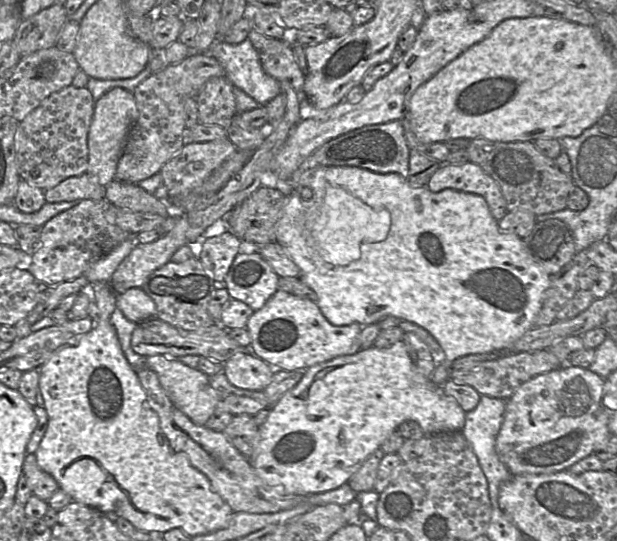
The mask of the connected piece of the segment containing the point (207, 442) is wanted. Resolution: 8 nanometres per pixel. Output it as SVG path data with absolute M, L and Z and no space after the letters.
M145 366L136 373L146 392L147 402L157 413L160 428L167 437L170 446L176 452L187 454L191 464L208 477L213 490L221 496L234 512L276 513L298 506L309 496L287 494L283 490L267 485L256 474L249 460L229 442L223 432L194 424L173 404L153 370Z

